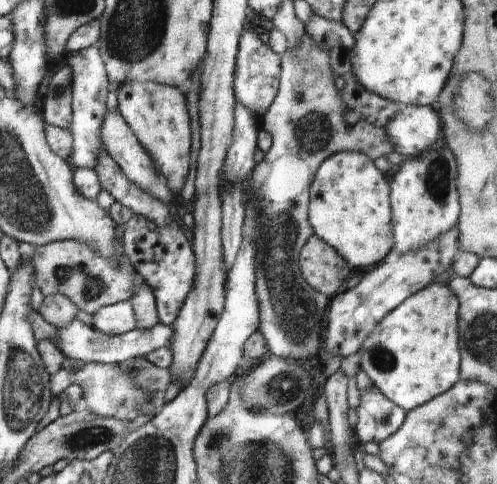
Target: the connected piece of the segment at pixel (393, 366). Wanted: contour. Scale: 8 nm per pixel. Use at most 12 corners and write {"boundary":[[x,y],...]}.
{"boundary":[[409,297],[360,352],[406,413],[461,378],[459,298]]}

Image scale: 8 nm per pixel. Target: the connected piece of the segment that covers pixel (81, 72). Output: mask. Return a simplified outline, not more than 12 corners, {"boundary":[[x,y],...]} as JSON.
{"boundary":[[100,48],[74,70],[73,167],[96,169],[114,89]]}

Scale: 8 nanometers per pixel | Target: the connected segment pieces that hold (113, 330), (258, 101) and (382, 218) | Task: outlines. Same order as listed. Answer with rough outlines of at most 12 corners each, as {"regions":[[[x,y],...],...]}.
{"regions":[[[131,301],[94,314],[92,326],[110,335],[139,328]],[[244,30],[235,73],[238,103],[263,118],[278,90],[278,56]],[[335,153],[312,182],[316,235],[355,268],[392,257],[391,186]]]}

